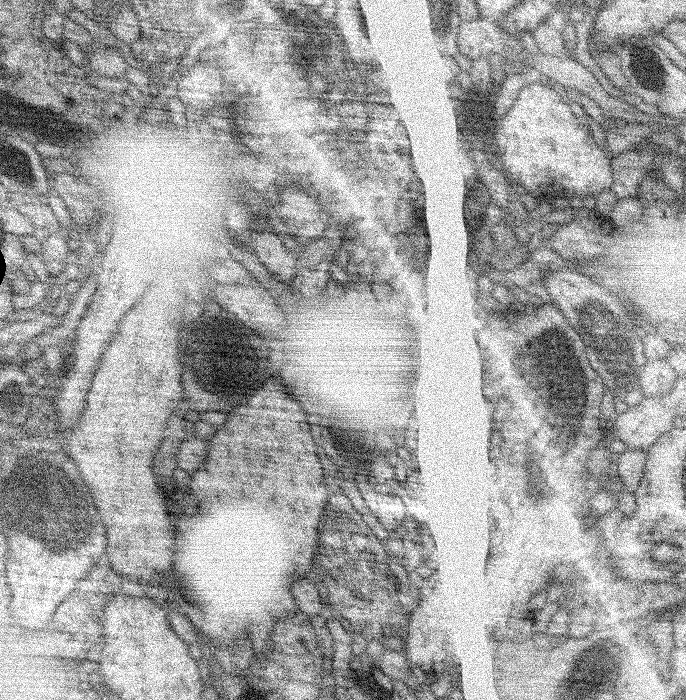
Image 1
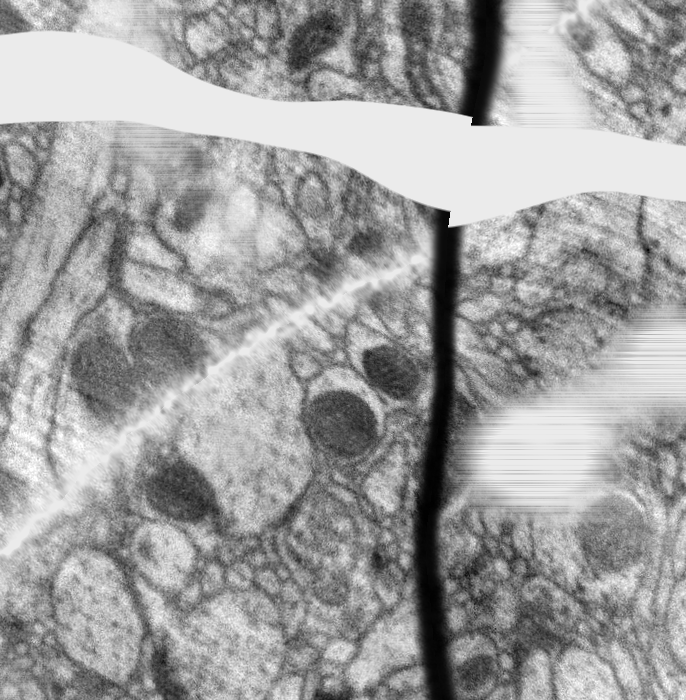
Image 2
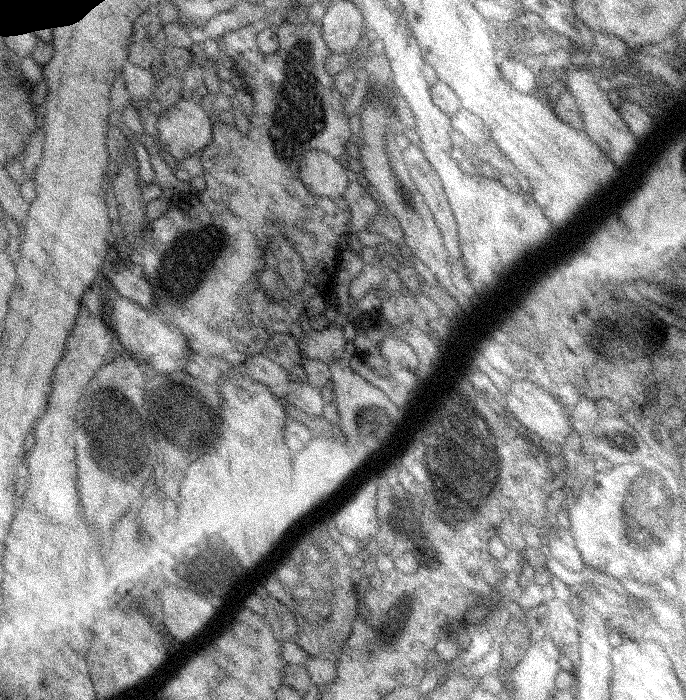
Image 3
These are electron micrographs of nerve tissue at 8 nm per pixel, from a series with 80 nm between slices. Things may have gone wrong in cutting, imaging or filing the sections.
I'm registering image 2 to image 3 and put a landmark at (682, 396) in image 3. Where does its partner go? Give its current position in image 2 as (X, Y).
(663, 429)

